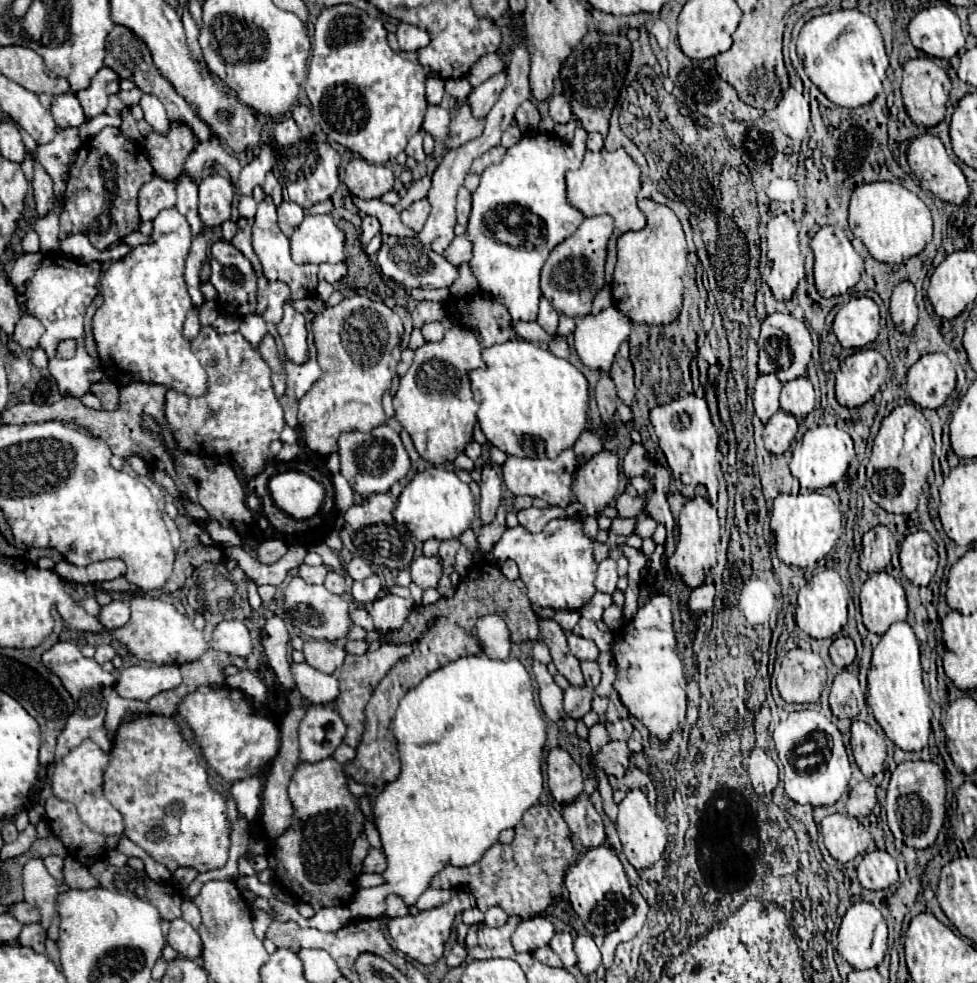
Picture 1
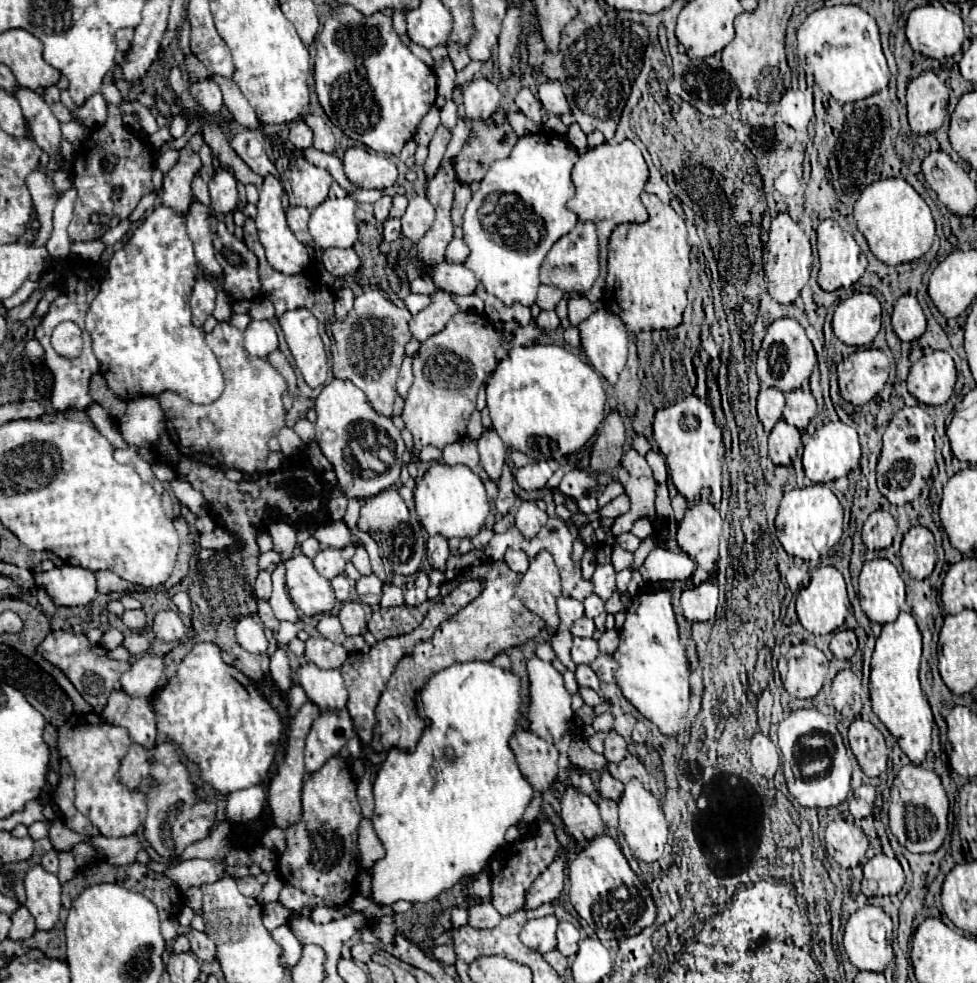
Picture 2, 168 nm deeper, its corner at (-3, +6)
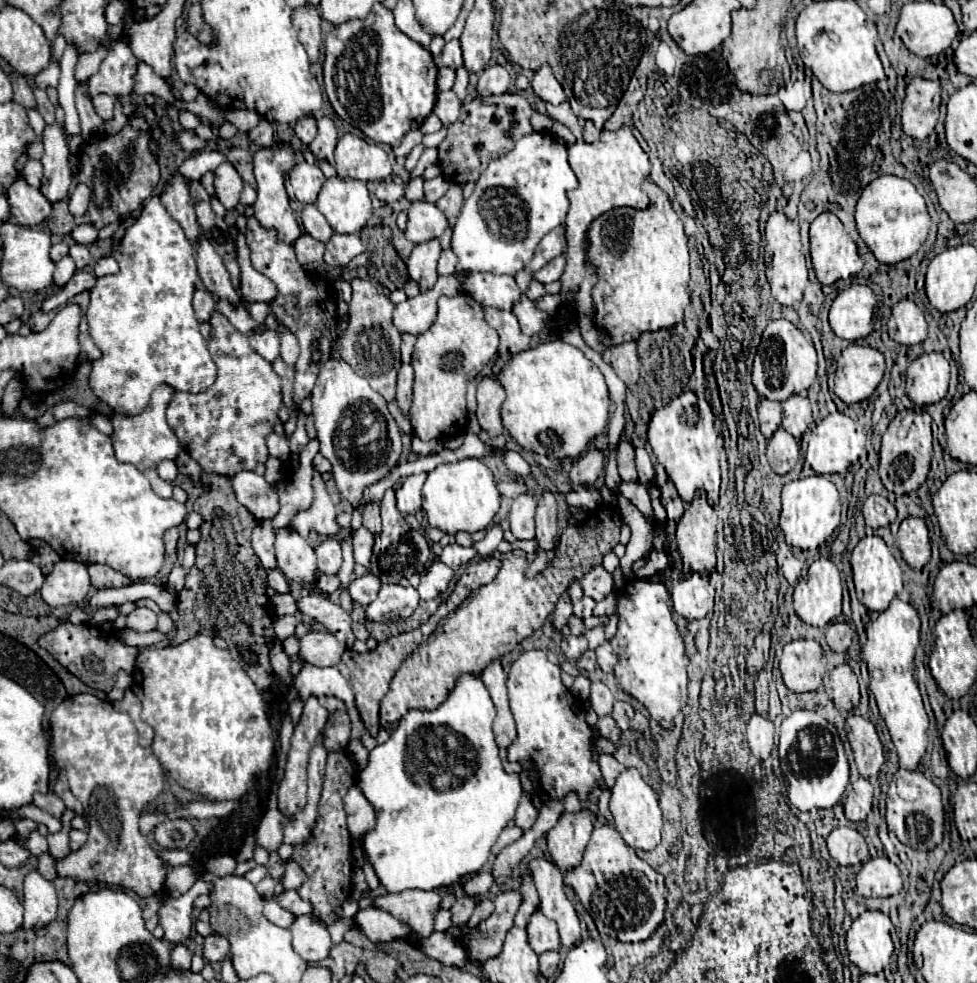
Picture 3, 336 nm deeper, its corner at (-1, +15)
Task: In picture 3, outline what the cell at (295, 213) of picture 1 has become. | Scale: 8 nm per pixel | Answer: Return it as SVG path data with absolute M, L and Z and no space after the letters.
M305 205L305 209L301 211L301 221L305 231L315 237L321 243L327 243L333 237L333 229L329 227L329 223L325 221L325 217L317 211L315 205Z

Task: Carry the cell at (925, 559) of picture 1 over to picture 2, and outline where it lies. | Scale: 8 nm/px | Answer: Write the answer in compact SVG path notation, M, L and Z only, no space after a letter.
M913 526L901 544L901 564L903 570L915 578L925 580L931 576L935 566L935 538L925 526Z

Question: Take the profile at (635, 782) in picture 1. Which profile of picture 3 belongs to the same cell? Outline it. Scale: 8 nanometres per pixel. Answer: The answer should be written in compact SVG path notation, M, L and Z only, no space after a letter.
M636 745L620 746L613 755L615 755L615 759L617 759L619 763L622 763L627 768L637 769L643 777L649 775L649 769L646 763L643 763L643 759L638 753Z

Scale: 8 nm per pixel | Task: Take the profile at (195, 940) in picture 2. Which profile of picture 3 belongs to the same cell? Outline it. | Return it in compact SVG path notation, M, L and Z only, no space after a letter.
M209 935L205 937L205 945L203 945L203 957L209 963L217 963L223 961L225 955L229 953L229 941L221 935Z

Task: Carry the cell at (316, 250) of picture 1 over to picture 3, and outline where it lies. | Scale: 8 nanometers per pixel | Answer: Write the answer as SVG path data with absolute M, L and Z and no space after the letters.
M327 179L315 205L335 233L357 233L373 215L367 185L357 179Z

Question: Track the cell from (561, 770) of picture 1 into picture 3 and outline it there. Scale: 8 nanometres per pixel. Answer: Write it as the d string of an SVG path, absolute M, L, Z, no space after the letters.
M563 813L557 825L547 833L547 847L553 863L561 871L575 869L581 863L583 851L593 831L593 813Z

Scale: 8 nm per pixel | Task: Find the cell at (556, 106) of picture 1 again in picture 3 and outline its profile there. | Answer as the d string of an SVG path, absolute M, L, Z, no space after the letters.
M541 65L541 69L535 71L535 77L533 77L533 81L531 81L531 87L533 87L533 91L535 91L543 101L547 101L547 103L559 105L559 103L563 103L563 101L567 99L561 83L553 77L549 65Z

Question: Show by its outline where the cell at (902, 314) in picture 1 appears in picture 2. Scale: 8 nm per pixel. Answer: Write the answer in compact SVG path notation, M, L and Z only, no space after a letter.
M903 294L895 302L891 322L895 334L905 342L917 340L925 332L925 314L913 294Z

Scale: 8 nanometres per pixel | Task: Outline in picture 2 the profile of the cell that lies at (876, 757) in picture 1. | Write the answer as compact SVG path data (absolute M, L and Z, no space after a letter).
M855 718L849 726L849 746L861 770L875 778L887 771L887 746L883 734L863 718Z

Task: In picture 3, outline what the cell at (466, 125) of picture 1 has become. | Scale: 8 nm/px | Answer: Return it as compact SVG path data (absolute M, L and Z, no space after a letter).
M489 65L479 73L479 83L477 83L477 95L503 95L511 87L511 77L505 67L501 65Z

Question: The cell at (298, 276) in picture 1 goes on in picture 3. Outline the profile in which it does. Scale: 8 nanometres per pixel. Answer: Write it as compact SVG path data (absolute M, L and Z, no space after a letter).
M275 143L273 147L257 149L255 155L253 155L253 165L255 165L255 179L257 179L257 201L255 201L253 209L255 209L257 221L267 229L271 229L271 227L277 229L279 237L285 243L293 243L301 235L301 229L299 229L299 225L295 221L295 213L289 205L289 197L287 197L287 191L285 191L285 173L283 171L293 169L295 149L289 143Z

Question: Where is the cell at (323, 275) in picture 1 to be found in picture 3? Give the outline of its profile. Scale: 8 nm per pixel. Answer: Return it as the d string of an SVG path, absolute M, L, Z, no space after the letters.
M335 233L331 237L331 241L325 245L325 263L329 267L341 267L347 265L353 257L361 255L365 251L359 233L351 233L351 235L341 235Z

